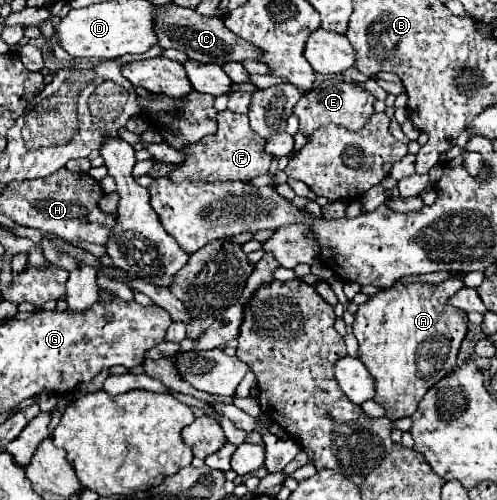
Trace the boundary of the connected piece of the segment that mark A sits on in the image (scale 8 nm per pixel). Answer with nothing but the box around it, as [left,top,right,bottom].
[352,275,468,421]

